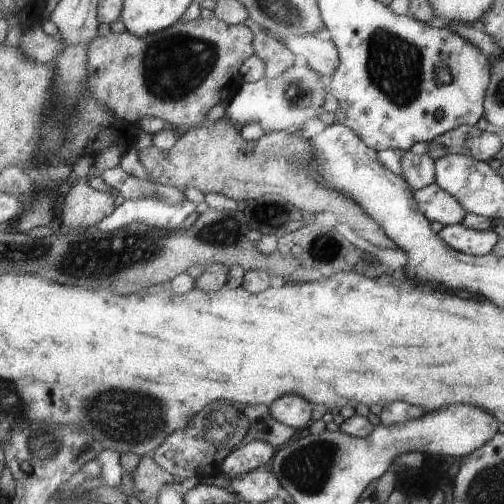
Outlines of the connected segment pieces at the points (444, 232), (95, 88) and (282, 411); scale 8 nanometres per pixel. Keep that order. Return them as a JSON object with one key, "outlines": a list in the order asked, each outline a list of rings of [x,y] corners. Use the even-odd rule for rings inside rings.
{"outlines":[[[[462,223],[445,225],[441,230],[442,240],[455,251],[483,257],[492,253],[500,242],[497,232],[465,227]]],[[[202,13],[199,17],[188,22],[182,20],[170,28],[145,37],[136,36],[129,30],[125,33],[111,32],[106,36],[99,35],[88,44],[89,89],[98,100],[106,103],[106,107],[112,113],[125,120],[128,126],[136,127],[136,124],[138,124],[141,119],[147,118],[147,116],[154,116],[162,119],[166,123],[166,126],[176,128],[180,131],[197,127],[207,121],[207,114],[209,114],[209,110],[211,110],[213,106],[217,106],[217,104],[221,104],[224,107],[228,106],[239,93],[239,90],[244,86],[244,76],[241,72],[241,68],[250,57],[256,55],[255,37],[256,35],[249,26],[245,26],[243,23],[239,25],[229,25],[225,23],[223,19],[216,18],[212,13]]],[[[289,394],[279,398],[277,402],[269,406],[270,414],[277,423],[301,430],[305,426],[309,426],[311,420],[311,412],[313,412],[313,404],[309,404],[307,400],[303,400],[301,396]]]]}

